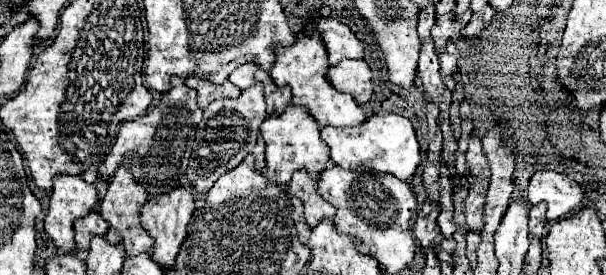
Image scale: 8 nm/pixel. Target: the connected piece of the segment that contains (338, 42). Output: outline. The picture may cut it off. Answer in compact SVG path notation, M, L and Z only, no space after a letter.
M314 20L306 30L310 30L310 34L320 34L326 44L330 66L336 66L344 58L362 58L364 54L360 40L356 40L350 28L338 20Z

